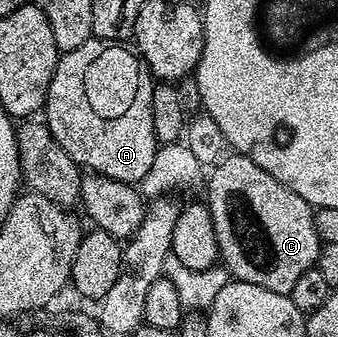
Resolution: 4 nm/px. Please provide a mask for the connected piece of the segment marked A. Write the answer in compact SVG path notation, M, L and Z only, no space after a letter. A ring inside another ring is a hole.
M92 39L62 54L49 83L45 124L76 165L109 179L139 183L152 166L157 150L153 135L153 91L156 82L146 61L134 48L127 47L123 43Z

